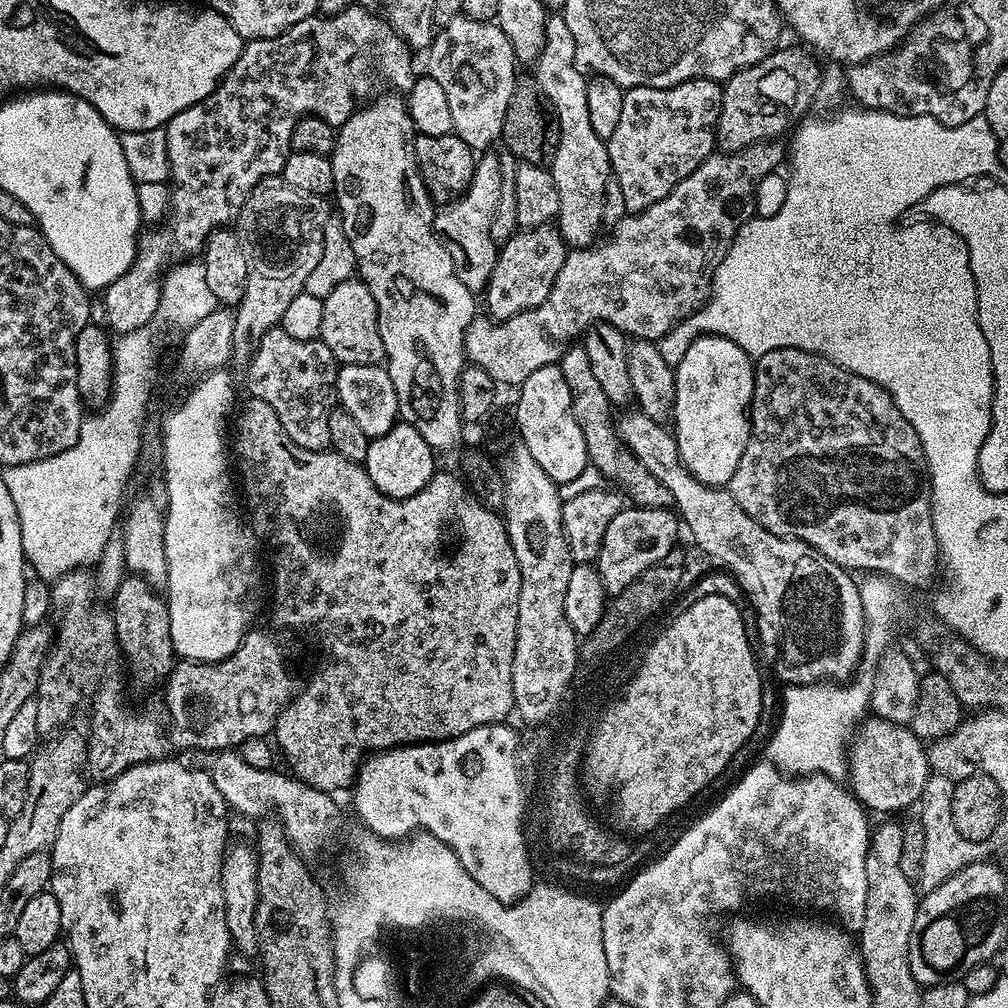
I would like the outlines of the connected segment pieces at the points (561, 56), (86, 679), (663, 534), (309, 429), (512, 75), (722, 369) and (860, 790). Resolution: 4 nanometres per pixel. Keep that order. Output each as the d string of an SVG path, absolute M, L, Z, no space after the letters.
M562 14L548 17L546 42L542 46L542 54L538 54L536 59L534 75L538 86L546 90L546 98L550 98L558 118L560 137L550 171L558 190L560 237L569 249L586 248L597 243L602 232L602 202L606 182L610 179L608 145L594 134L594 126L590 126L590 109L586 102L588 80L576 62L574 34L570 34L570 26L566 26L566 18Z
M87 567L75 568L73 572L67 572L62 574L62 578L51 581L50 587L52 589L52 612L54 613L54 620L56 616L57 624L54 624L54 639L52 646L48 650L48 657L44 659L44 665L40 671L40 677L38 678L38 686L36 687L36 695L34 697L36 705L38 706L38 730L42 734L55 734L68 724L72 720L72 715L79 710L80 704L84 704L87 700L92 700L92 736L87 737L88 742L88 763L86 765L86 772L93 781L107 782L114 779L118 774L122 774L130 766L135 764L144 764L148 760L163 760L169 755L168 748L170 749L170 740L166 735L166 720L162 715L161 709L156 708L144 708L141 712L132 712L130 705L124 701L124 676L126 680L126 664L122 659L122 653L120 650L120 643L116 637L116 622L115 619L107 607L104 608L99 604L101 601L98 599L98 593L96 590L96 577Z
M624 506L606 526L606 538L602 538L600 552L594 564L600 573L600 581L609 597L616 596L634 578L638 578L650 566L665 563L676 544L676 535L682 532L682 524L675 511L666 508L638 508Z
M282 327L272 328L261 338L260 343L252 349L252 358L247 361L248 368L248 396L257 400L265 400L278 414L278 422L286 429L286 434L298 446L306 450L323 452L330 445L330 418L328 413L334 407L334 393L336 391L336 374L338 371L338 361L335 354L326 346L323 340L299 340L290 338L286 330Z
M463 14L454 18L454 22L443 25L435 33L432 45L427 49L427 75L433 76L446 90L446 99L450 106L450 115L454 118L452 132L466 142L473 150L488 150L492 143L501 139L500 131L510 106L510 94L516 85L518 61L506 34L502 34L499 24L486 20L472 20Z
M701 334L686 350L682 362L674 365L674 371L676 393L670 428L676 437L676 452L695 480L710 488L724 488L732 472L738 470L740 450L746 446L750 431L750 357L726 338Z
M869 715L857 727L846 752L848 758L847 779L852 780L850 791L869 813L888 812L884 814L896 814L903 808L908 808L917 803L924 794L924 787L928 781L928 748L925 741L919 740L913 734L911 727L901 726L894 722L886 722L882 718Z

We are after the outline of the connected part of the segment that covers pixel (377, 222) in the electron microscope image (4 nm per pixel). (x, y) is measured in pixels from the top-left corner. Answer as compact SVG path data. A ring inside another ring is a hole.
M377 95L371 102L365 103L363 107L353 112L351 118L337 131L336 144L332 147L332 155L330 157L332 169L334 170L334 204L336 200L337 206L340 207L338 215L342 226L346 230L346 238L350 238L350 246L356 255L359 279L363 280L364 285L370 290L370 294L374 294L376 309L380 311L378 330L382 334L382 346L384 347L390 382L394 382L394 390L398 394L399 419L403 423L414 426L414 430L418 430L418 434L422 434L422 438L426 438L426 442L432 447L433 452L443 454L443 452L454 451L460 444L460 435L466 431L466 425L460 419L460 403L458 402L456 380L460 377L460 371L464 369L466 363L464 332L470 326L472 319L477 315L477 297L470 290L466 290L466 286L462 286L462 282L458 282L458 274L454 274L454 262L450 262L450 254L446 254L442 242L434 234L432 229L434 201L426 190L424 179L420 177L420 167L416 164L414 129L412 119L408 113L408 105L403 95L394 95L396 96Z

